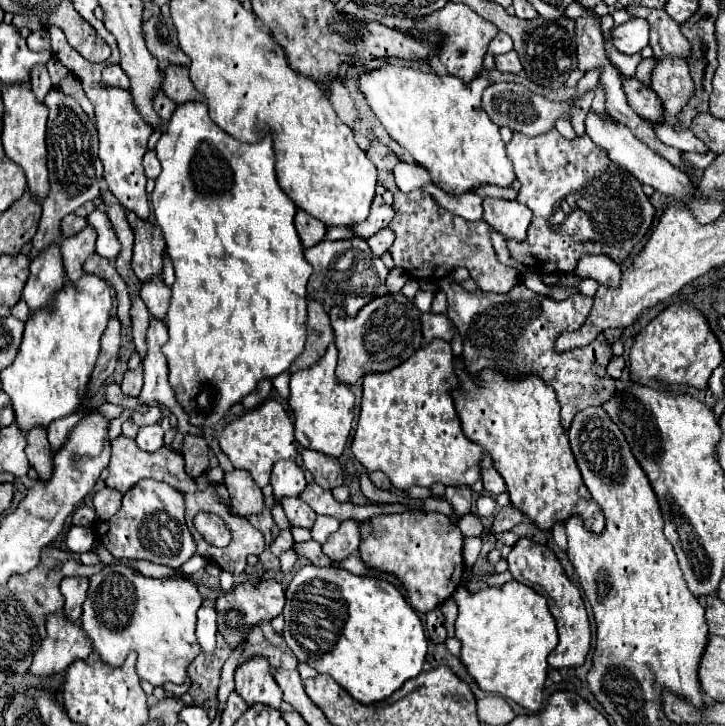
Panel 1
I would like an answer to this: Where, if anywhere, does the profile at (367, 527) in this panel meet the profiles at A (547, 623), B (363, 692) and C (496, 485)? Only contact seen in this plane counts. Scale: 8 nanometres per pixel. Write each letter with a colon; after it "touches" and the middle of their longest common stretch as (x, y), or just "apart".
A: touches (455, 589)
B: touches (406, 597)
C: apart

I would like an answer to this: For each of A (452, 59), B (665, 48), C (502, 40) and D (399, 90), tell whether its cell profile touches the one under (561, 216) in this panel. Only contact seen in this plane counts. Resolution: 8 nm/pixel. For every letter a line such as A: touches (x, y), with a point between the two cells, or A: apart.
A: apart
B: apart
C: apart
D: touches (511, 161)

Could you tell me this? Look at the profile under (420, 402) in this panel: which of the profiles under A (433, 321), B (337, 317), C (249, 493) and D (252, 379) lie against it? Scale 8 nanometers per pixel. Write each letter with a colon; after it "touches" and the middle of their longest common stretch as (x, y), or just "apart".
A: touches (437, 337)
B: touches (393, 368)
C: apart
D: apart

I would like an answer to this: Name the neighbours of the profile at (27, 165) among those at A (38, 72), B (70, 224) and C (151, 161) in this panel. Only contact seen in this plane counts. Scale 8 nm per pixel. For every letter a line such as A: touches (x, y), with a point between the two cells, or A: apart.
A: touches (34, 95)
B: apart
C: apart

